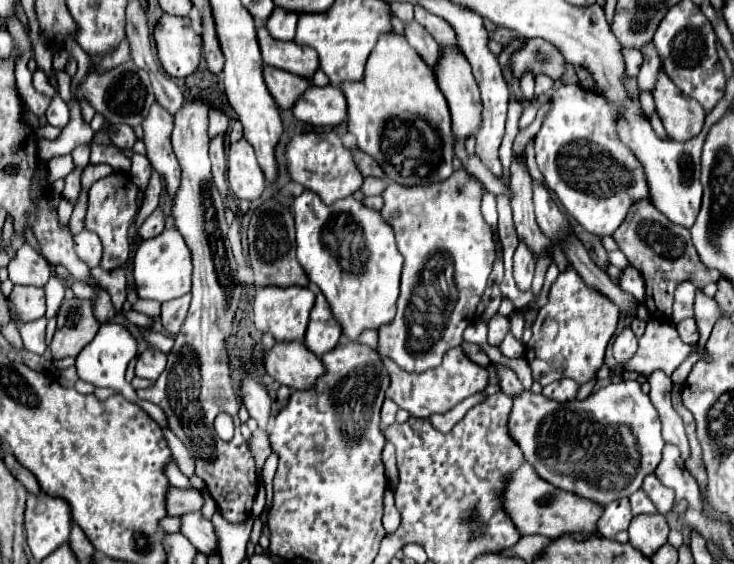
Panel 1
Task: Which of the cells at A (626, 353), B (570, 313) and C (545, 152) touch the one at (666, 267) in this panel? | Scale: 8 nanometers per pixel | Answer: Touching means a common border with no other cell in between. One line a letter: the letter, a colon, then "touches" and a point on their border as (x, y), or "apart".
A: apart
B: apart
C: touches (628, 211)

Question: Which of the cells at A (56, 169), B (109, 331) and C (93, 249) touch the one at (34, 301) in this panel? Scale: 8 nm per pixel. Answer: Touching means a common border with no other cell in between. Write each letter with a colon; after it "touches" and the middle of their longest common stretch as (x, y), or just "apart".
A: apart
B: apart
C: apart

